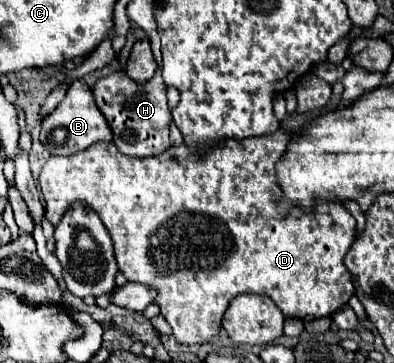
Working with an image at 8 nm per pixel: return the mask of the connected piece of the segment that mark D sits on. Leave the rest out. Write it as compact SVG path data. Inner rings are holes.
M278 131L272 135L258 137L258 139L246 139L246 143L222 143L222 147L218 147L218 151L214 151L214 155L210 155L210 159L190 159L190 151L186 151L186 147L182 147L182 145L170 147L162 155L156 155L154 159L130 159L130 157L122 155L118 151L118 147L114 147L114 143L96 143L94 147L90 147L88 151L82 151L78 155L50 157L38 177L38 185L40 185L44 201L46 201L46 219L56 227L58 221L64 217L64 213L74 203L82 203L84 207L94 211L102 219L102 223L106 225L106 229L112 237L114 249L118 253L118 267L126 275L126 279L136 281L136 283L146 283L146 285L158 289L156 303L160 305L164 319L170 323L174 337L180 343L196 345L196 343L206 343L212 337L216 337L218 331L222 329L220 323L222 323L224 311L228 309L230 301L242 293L262 293L262 295L266 293L266 297L270 297L282 309L282 313L286 317L294 317L294 319L306 319L308 315L310 317L330 317L338 309L342 309L350 299L352 277L344 265L344 257L356 239L356 219L340 203L322 203L322 207L318 207L318 211L314 211L314 215L294 215L294 211L282 211L282 205L276 203L278 201L278 183L274 181L274 163L278 161L278 155L282 151L286 151L288 141L290 141L290 133Z

